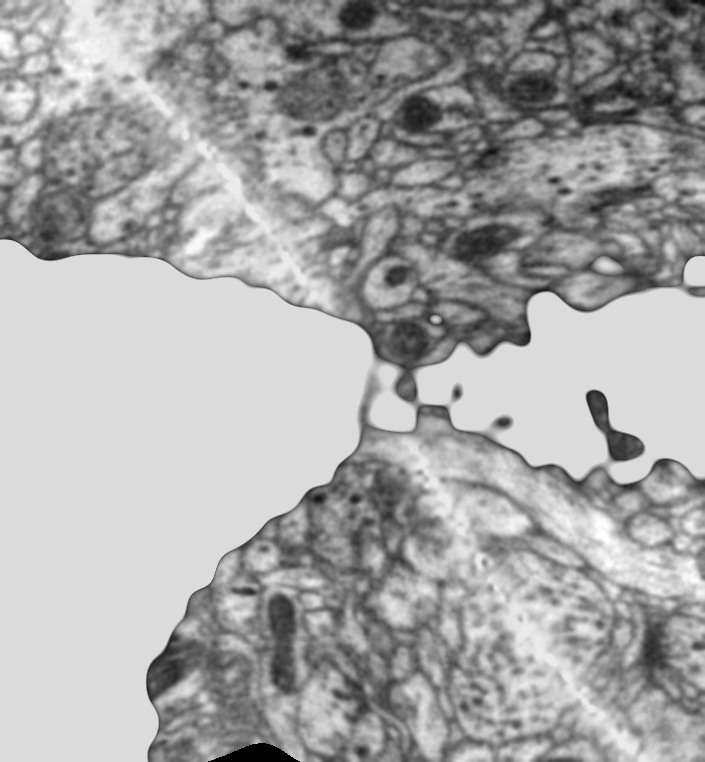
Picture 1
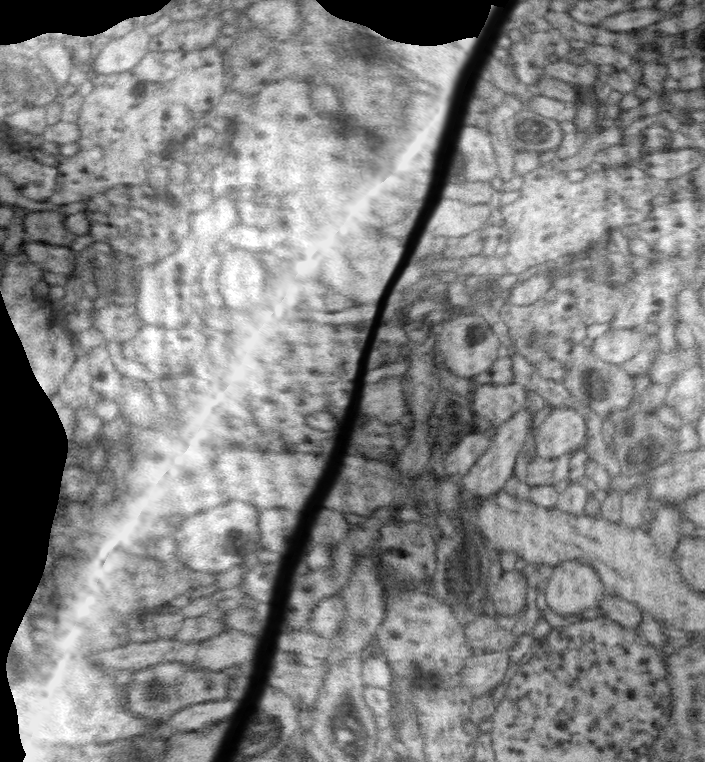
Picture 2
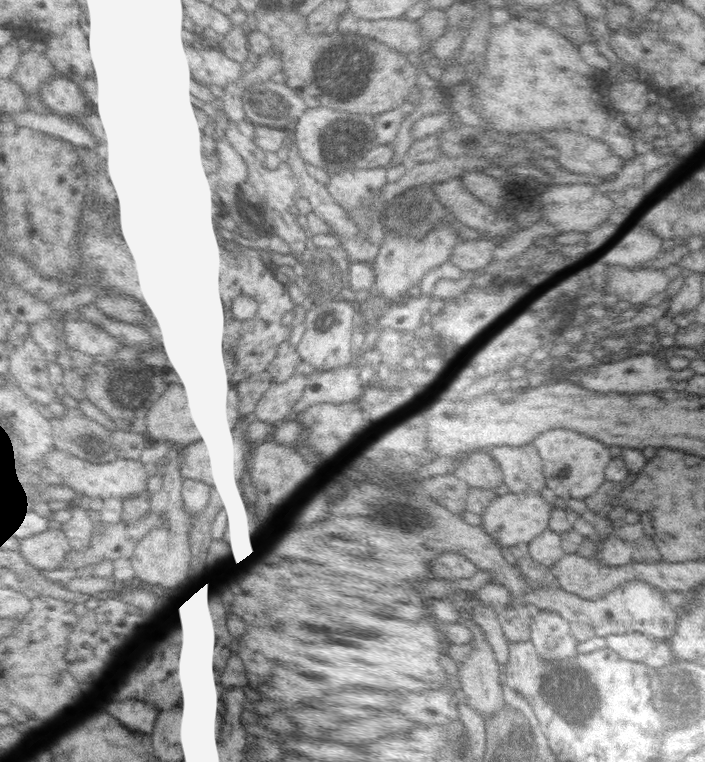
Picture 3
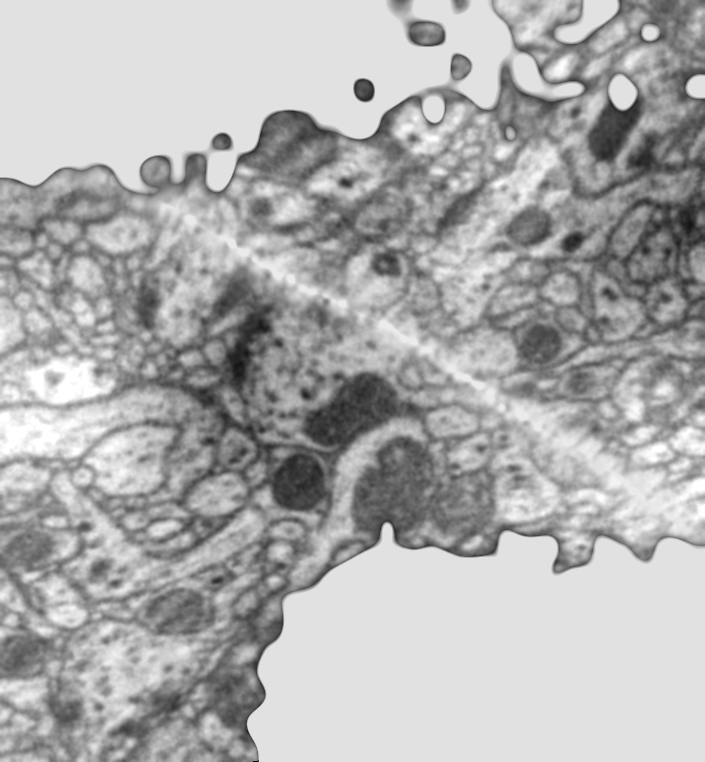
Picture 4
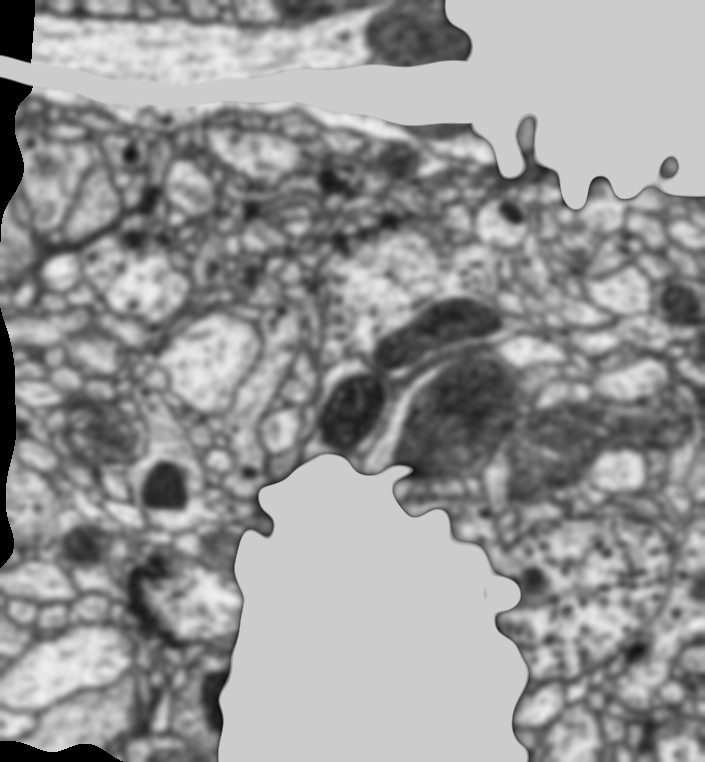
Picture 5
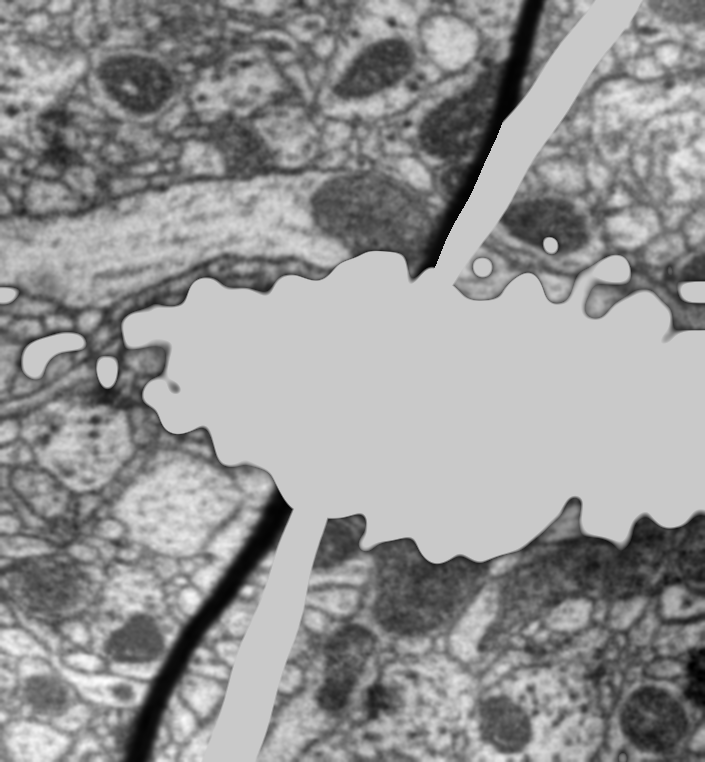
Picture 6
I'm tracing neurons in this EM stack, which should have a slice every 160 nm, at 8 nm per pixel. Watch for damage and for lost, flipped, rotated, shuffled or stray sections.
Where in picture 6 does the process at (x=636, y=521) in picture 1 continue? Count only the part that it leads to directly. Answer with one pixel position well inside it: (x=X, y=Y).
(x=674, y=640)

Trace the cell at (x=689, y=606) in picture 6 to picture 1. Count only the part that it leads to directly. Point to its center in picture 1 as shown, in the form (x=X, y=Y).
(x=698, y=523)

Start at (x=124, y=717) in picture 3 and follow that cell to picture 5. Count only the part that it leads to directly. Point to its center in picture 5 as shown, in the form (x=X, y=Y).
(x=545, y=706)

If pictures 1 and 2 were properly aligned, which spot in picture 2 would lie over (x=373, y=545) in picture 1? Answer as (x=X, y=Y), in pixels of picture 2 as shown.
(x=448, y=628)

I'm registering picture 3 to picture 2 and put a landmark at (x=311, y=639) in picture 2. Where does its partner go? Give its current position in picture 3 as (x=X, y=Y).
(x=490, y=595)

